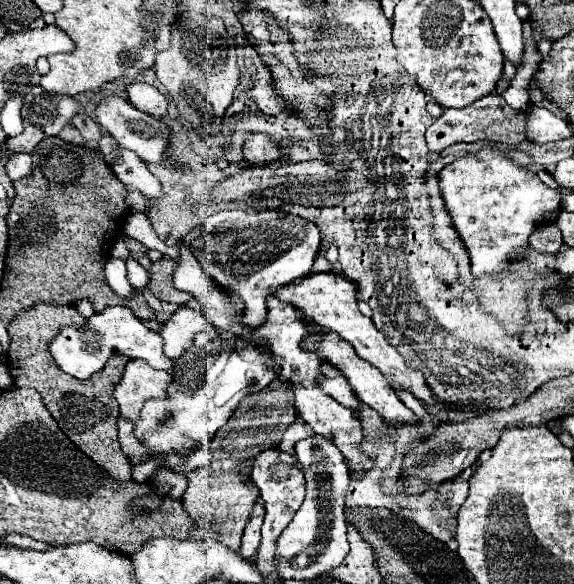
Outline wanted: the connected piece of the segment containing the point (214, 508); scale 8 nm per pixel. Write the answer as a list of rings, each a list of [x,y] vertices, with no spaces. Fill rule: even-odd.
[[[278,378],[272,380],[270,388],[258,392],[258,396],[246,396],[246,400],[238,404],[238,412],[234,412],[226,426],[216,432],[214,440],[202,446],[212,454],[210,466],[186,474],[190,484],[184,492],[184,506],[196,522],[190,540],[218,540],[230,550],[240,548],[242,532],[258,500],[258,488],[254,488],[254,482],[250,480],[250,464],[258,452],[278,448],[284,430],[296,420],[296,416],[294,390],[286,380]]]

